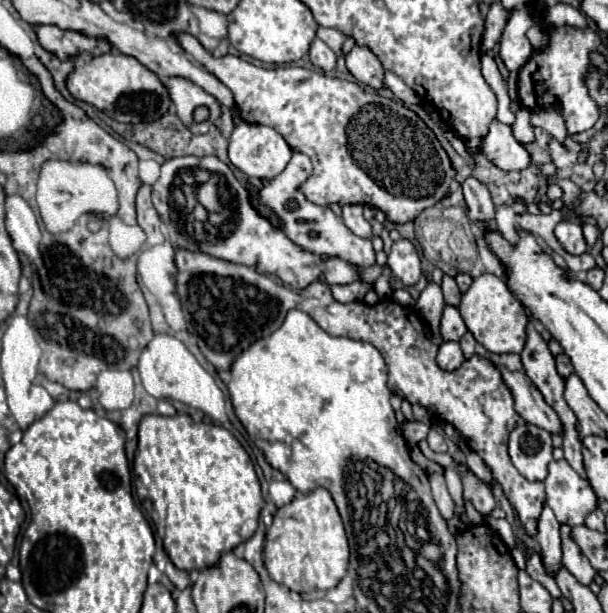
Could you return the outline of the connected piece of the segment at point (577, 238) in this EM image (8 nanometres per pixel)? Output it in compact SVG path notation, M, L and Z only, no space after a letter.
M562 220L556 230L554 230L558 242L562 244L562 248L572 254L572 256L580 256L584 252L588 252L588 244L584 240L582 234L582 224L578 220Z

